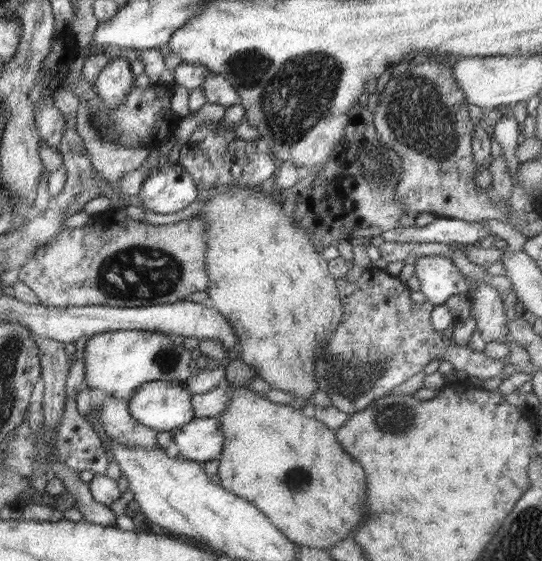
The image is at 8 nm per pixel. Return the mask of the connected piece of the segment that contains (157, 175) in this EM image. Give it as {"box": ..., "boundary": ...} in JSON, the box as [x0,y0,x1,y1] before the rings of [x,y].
{"box":[137,163,201,213],"boundary":[[[165,163],[146,173],[137,195],[142,207],[154,213],[183,213],[201,198],[194,178],[178,163]]]}

